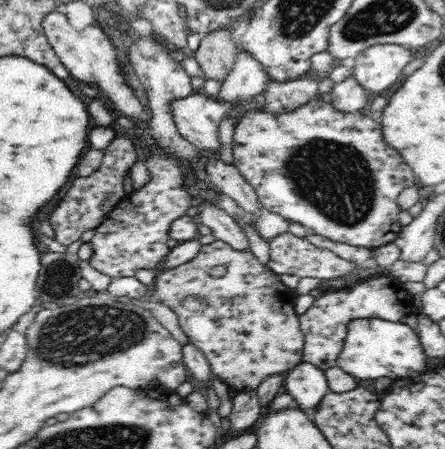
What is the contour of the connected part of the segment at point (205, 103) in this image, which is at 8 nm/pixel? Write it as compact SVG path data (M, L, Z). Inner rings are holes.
M200 91L186 98L172 100L170 107L170 113L182 138L190 141L197 149L220 154L222 144L218 137L218 126L231 110L228 102L220 103Z

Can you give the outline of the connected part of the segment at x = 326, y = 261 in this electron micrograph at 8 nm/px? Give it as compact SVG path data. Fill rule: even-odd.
M284 232L280 236L274 236L272 240L266 240L269 243L270 260L266 265L271 272L276 275L296 275L302 278L334 279L350 275L357 270L357 264L349 262L344 258L336 257L331 250L325 248L316 248L314 244L308 242L306 238L296 237L290 232Z

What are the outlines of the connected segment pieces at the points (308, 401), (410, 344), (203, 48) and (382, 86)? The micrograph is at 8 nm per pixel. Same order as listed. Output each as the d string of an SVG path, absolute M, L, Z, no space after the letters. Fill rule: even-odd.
M300 362L286 372L284 387L298 409L308 414L314 413L330 391L325 371L309 362Z
M358 318L348 324L349 328L342 348L336 360L337 366L344 372L360 380L376 378L414 378L428 372L428 355L420 343L418 334L402 322L388 322L382 318Z
M220 28L206 34L193 53L202 68L205 80L223 81L237 60L237 44L230 37L231 29Z
M399 44L369 46L354 60L352 75L364 90L380 93L394 86L404 66L413 60L412 53Z

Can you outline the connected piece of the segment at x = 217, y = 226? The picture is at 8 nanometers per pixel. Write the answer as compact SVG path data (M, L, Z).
M206 200L198 201L198 203L197 220L212 229L215 240L223 240L236 250L250 250L250 242L246 233L232 216L228 215L218 204L213 205Z

